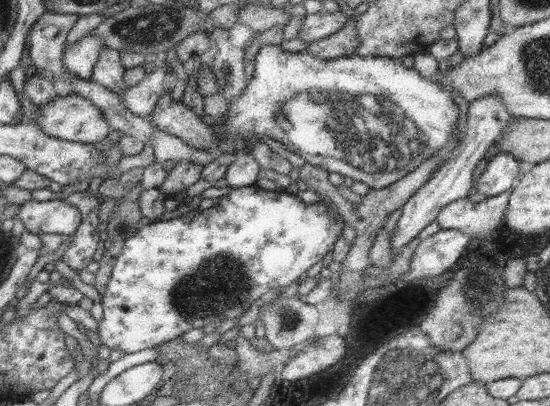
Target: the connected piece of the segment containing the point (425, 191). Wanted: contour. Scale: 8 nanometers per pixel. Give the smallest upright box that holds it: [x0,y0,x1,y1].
[390,94,511,262]

